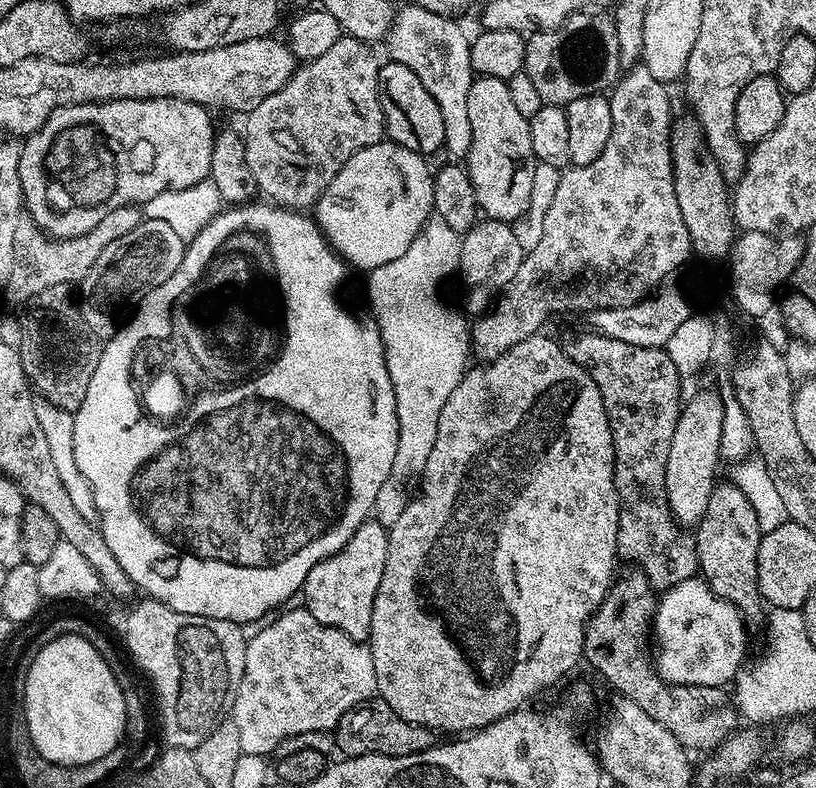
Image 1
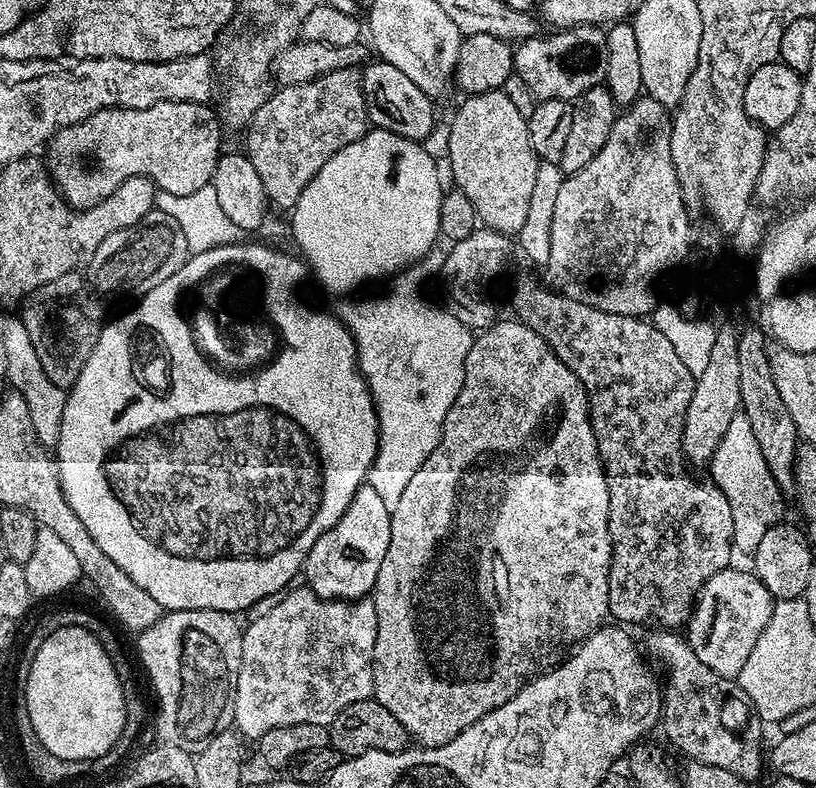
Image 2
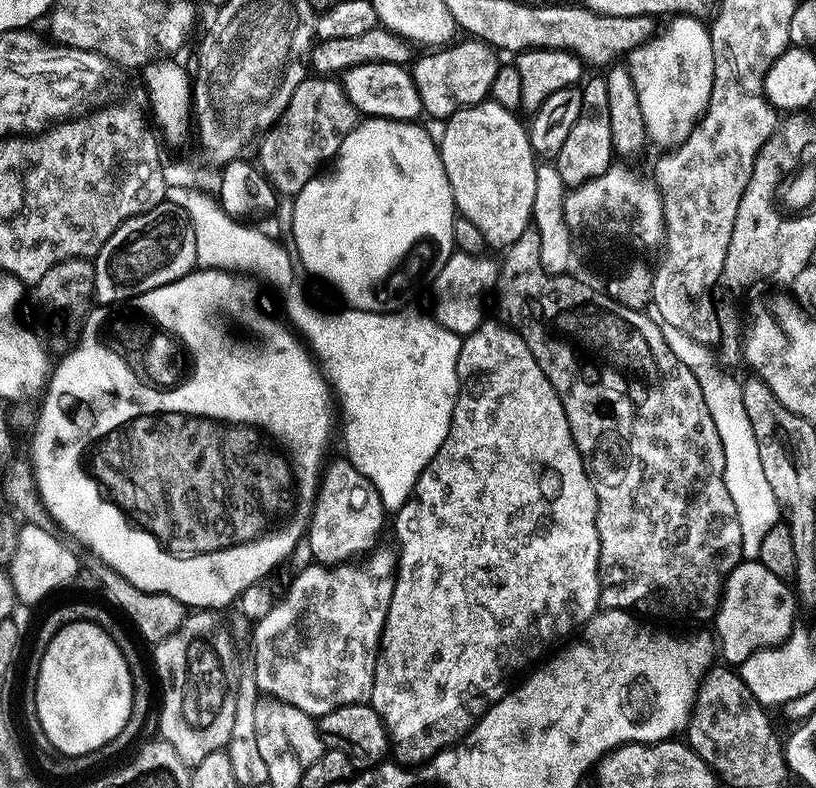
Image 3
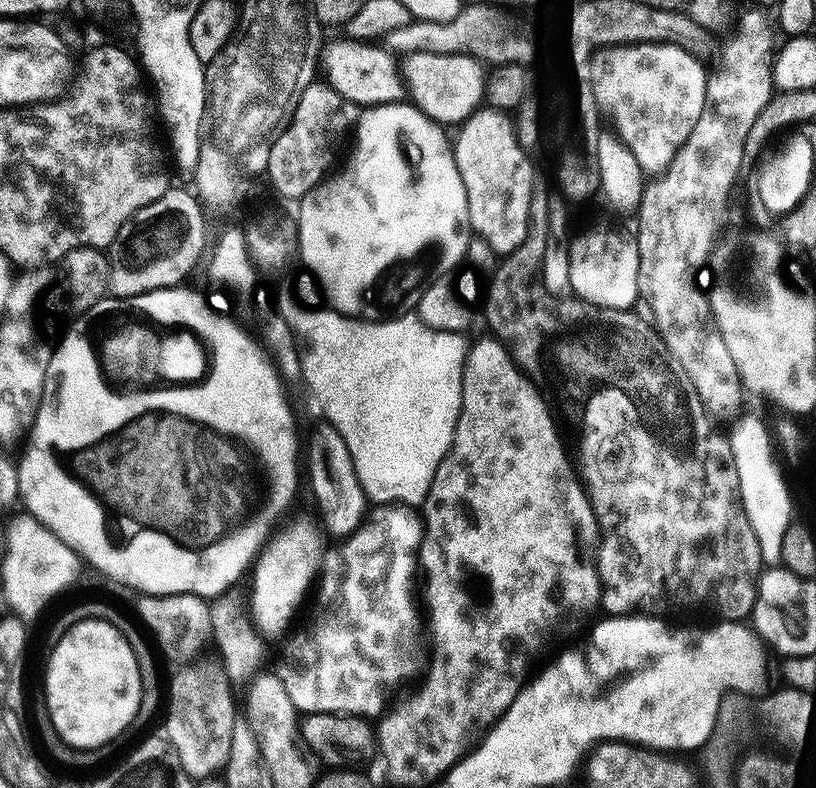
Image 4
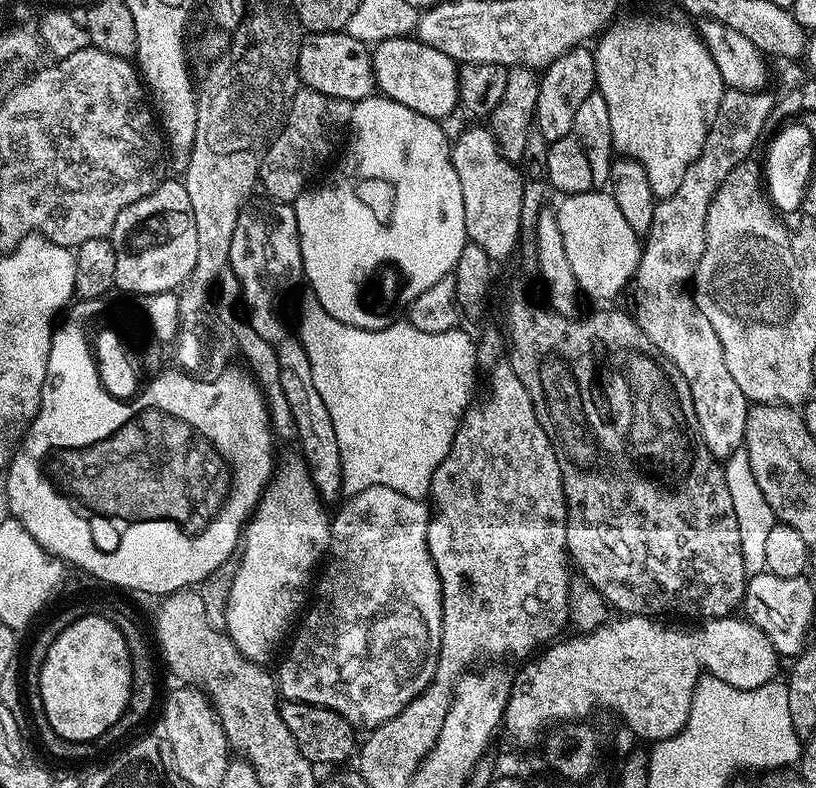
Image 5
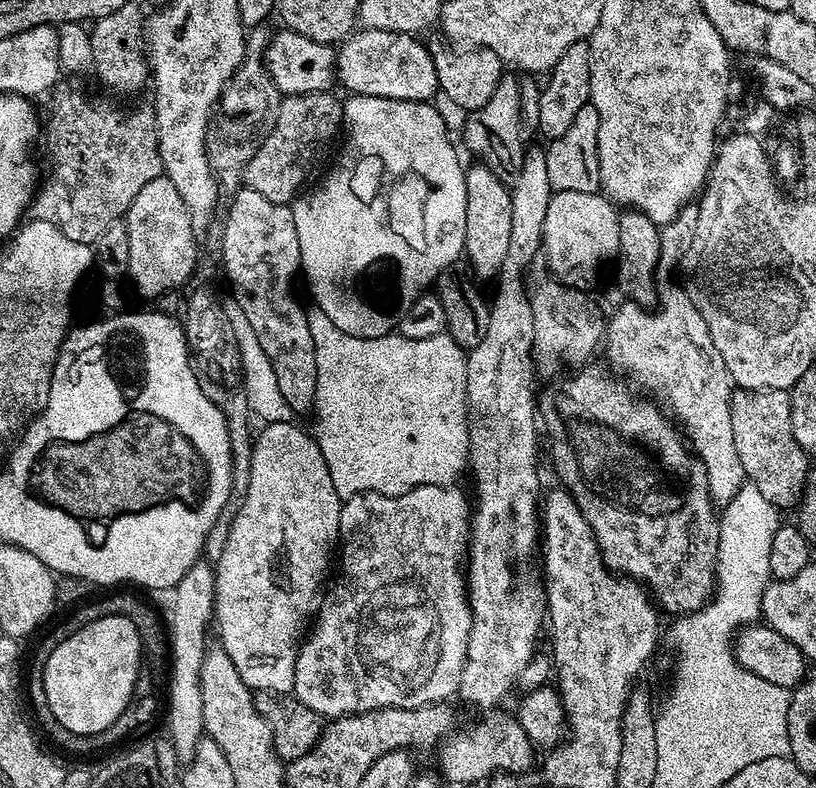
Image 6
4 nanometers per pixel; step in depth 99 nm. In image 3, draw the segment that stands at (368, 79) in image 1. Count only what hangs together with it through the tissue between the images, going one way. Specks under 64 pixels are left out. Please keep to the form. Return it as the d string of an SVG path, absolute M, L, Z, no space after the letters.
M305 78L298 90L294 90L294 98L290 98L284 113L259 137L258 167L281 197L294 198L302 186L306 186L306 182L315 178L335 157L346 134L350 134L357 123L356 107L344 93L344 85L339 79Z

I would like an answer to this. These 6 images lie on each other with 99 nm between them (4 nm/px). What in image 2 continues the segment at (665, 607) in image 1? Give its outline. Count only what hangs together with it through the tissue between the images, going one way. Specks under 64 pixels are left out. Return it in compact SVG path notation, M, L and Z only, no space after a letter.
M737 566L724 568L714 578L710 578L702 586L702 590L696 596L696 605L692 607L692 617L686 625L686 639L688 645L694 650L698 662L706 662L714 674L722 674L736 678L746 663L746 658L750 655L758 636L762 634L767 620L771 616L773 599L770 590L756 576L755 571L747 570L743 572Z

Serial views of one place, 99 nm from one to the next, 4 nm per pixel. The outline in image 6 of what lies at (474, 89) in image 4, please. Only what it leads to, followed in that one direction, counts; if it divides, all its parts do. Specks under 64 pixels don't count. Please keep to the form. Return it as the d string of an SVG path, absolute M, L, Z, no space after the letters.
M365 28L353 31L336 52L336 80L358 96L377 96L391 100L428 102L437 95L440 83L434 70L432 53L419 44L415 35Z

